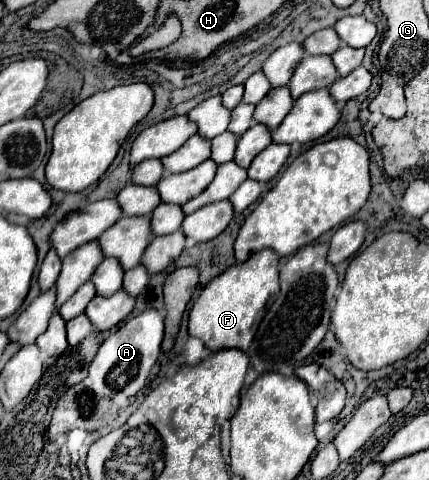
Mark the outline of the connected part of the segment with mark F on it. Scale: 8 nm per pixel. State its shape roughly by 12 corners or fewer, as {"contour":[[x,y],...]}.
{"contour":[[265,248],[213,278],[189,310],[211,350],[249,350],[279,294]]}

